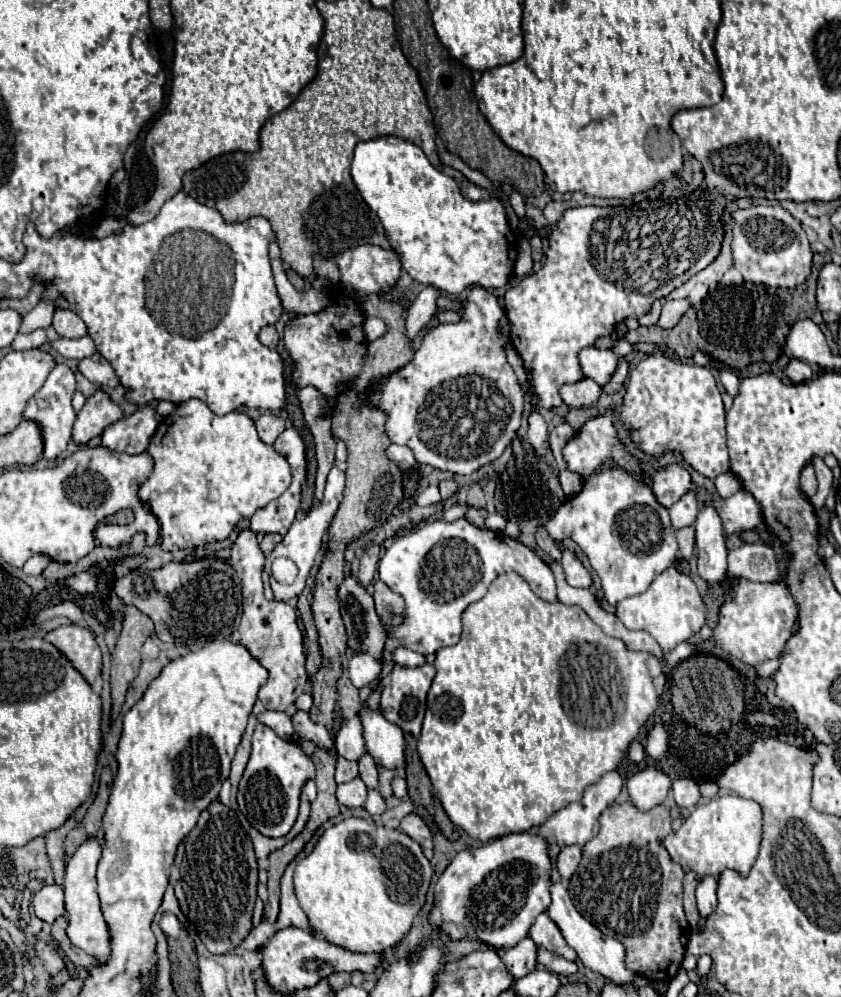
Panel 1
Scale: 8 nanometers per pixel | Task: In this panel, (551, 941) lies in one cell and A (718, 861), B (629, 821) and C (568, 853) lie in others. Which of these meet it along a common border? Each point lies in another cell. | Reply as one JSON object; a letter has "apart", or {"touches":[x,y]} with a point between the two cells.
{"A":"apart","B":"apart","C":"apart"}

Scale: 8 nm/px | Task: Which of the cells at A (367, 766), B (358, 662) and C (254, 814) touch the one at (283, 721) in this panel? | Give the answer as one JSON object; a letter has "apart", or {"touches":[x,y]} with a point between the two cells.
{"A":"apart","B":"apart","C":{"touches":[276,733]}}

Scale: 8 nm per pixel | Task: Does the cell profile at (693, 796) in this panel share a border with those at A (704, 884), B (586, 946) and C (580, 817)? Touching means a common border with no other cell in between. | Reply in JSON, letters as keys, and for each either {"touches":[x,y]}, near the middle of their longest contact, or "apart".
{"A":"apart","B":"apart","C":"apart"}

